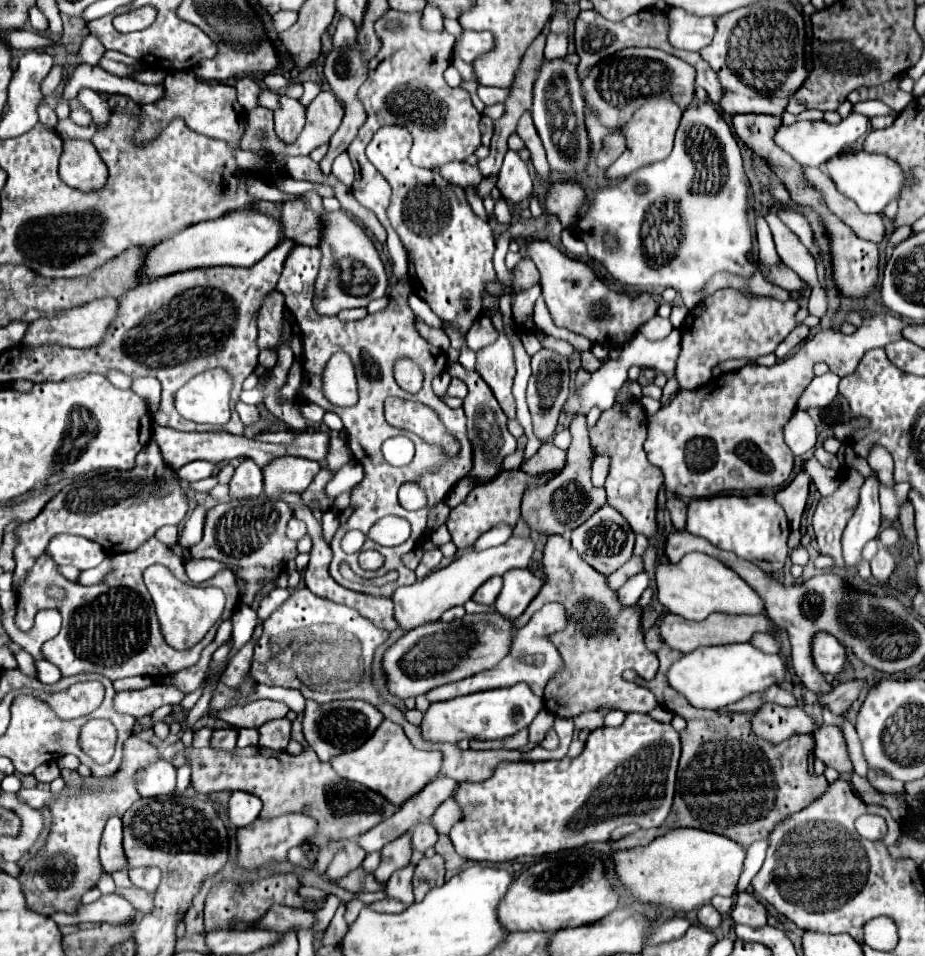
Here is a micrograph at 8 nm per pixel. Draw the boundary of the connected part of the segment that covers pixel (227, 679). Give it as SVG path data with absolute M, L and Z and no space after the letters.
M251 636L249 642L247 642L247 644L245 644L245 646L243 646L243 648L229 660L229 666L227 666L227 670L223 672L221 682L225 682L227 686L239 686L239 684L241 684L245 672L247 672L249 666L251 666L255 642L257 642L257 640Z

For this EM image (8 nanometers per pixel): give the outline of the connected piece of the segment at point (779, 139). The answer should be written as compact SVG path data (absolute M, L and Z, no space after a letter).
M851 112L851 114L849 114L847 118L843 118L843 122L837 124L837 126L831 126L831 124L827 124L827 122L823 122L823 120L815 120L815 122L795 122L795 124L791 124L791 126L781 124L781 126L777 128L773 140L775 140L775 144L777 144L781 150L789 152L801 166L815 166L815 168L819 168L819 166L823 166L829 158L839 156L839 154L851 150L851 148L857 144L857 140L867 132L867 124L869 124L867 116L857 114L857 112Z

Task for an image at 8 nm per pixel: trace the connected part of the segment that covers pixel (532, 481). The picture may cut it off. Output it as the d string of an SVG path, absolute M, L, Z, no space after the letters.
M503 470L499 476L495 476L495 480L491 480L491 484L483 484L483 488L475 488L465 502L461 502L459 506L455 506L449 514L447 520L447 528L451 532L453 544L457 548L469 548L475 544L475 540L485 534L487 530L491 530L497 524L509 524L515 526L519 520L519 506L521 506L521 498L525 494L527 488L531 486L539 486L545 484L545 480L551 480L557 472L553 472L551 476L531 476L523 470Z

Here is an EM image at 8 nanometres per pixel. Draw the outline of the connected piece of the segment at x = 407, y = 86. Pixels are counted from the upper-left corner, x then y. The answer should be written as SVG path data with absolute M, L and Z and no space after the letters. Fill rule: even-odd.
M389 12L377 22L377 32L383 40L383 46L379 54L373 58L369 66L369 76L359 90L359 100L367 110L367 122L363 124L357 138L347 150L355 172L351 194L359 200L359 204L375 212L375 216L387 230L387 250L391 254L393 274L397 280L407 274L407 254L387 220L391 186L385 182L385 178L365 156L365 146L369 144L371 136L385 124L407 126L409 132L413 134L409 158L414 166L427 170L433 170L453 160L465 160L481 146L481 130L479 130L481 114L477 112L469 94L463 88L451 88L443 80L443 70L449 66L455 38L445 30L439 34L425 32L415 20L417 20L415 16ZM405 18L411 18L409 22L405 22L407 24L405 32L397 32L395 28L391 30L385 28L389 24L387 20L399 22ZM415 118L423 118L423 120L415 120Z

